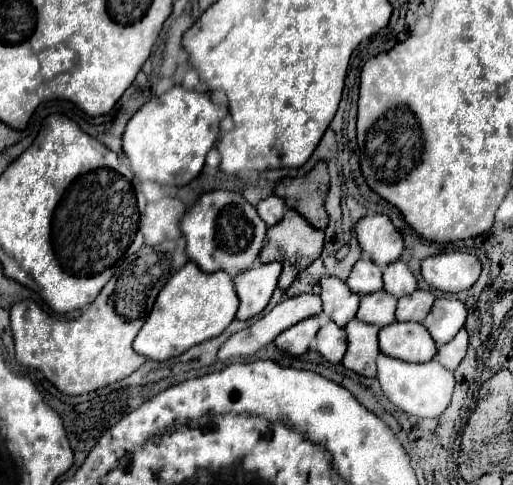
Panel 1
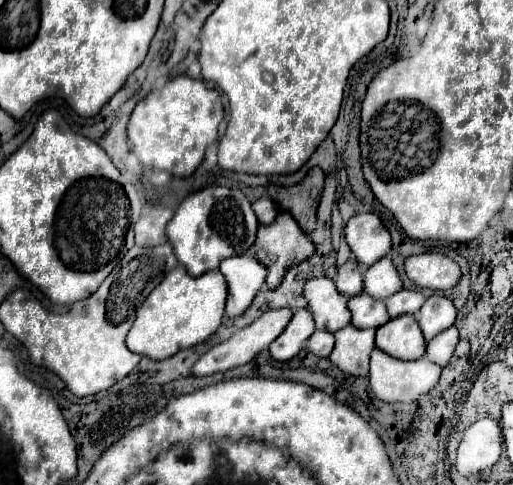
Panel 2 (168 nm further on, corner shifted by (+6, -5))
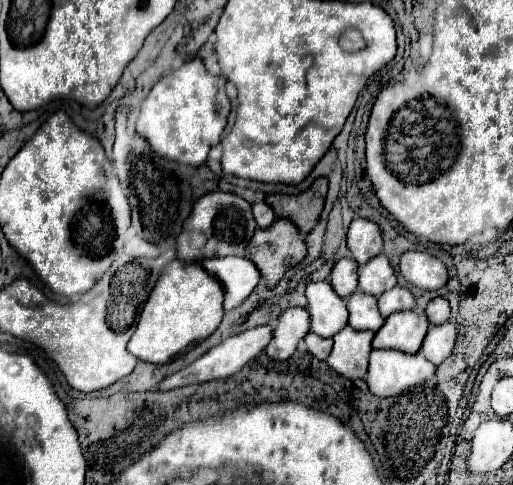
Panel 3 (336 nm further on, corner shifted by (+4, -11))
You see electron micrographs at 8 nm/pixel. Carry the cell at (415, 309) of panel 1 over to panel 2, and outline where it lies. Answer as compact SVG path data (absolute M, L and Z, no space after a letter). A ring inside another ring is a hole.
M401 290L393 294L389 300L385 300L385 304L387 304L387 312L391 318L403 316L403 314L415 316L417 310L425 304L425 296L417 290Z

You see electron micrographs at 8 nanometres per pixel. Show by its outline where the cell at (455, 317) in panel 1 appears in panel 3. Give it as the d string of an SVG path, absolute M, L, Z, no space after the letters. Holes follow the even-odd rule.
M437 296L427 304L425 314L427 314L431 324L443 324L449 320L449 302L445 298Z

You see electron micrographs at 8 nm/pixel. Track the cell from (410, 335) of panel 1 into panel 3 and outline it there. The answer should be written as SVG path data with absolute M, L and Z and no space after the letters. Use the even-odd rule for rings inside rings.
M393 312L373 338L373 348L395 348L415 354L427 332L427 316L417 312Z

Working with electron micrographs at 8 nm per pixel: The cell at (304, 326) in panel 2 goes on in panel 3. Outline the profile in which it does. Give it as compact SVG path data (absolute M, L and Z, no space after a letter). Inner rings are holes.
M287 308L275 320L275 336L265 352L273 360L287 360L295 352L299 340L309 332L309 312L305 308Z

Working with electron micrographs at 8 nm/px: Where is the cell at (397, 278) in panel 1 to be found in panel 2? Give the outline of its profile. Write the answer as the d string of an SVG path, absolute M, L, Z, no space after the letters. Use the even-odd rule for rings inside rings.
M389 256L381 258L375 262L367 272L365 272L365 292L373 298L389 298L397 290L403 288L403 282L399 278L399 272L395 270L393 262Z

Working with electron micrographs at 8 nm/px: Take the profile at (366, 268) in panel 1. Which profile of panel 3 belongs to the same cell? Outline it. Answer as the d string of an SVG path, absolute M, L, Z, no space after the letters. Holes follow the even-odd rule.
M341 258L333 266L329 274L329 282L341 298L347 298L357 290L357 268L359 264L355 264L353 258Z

